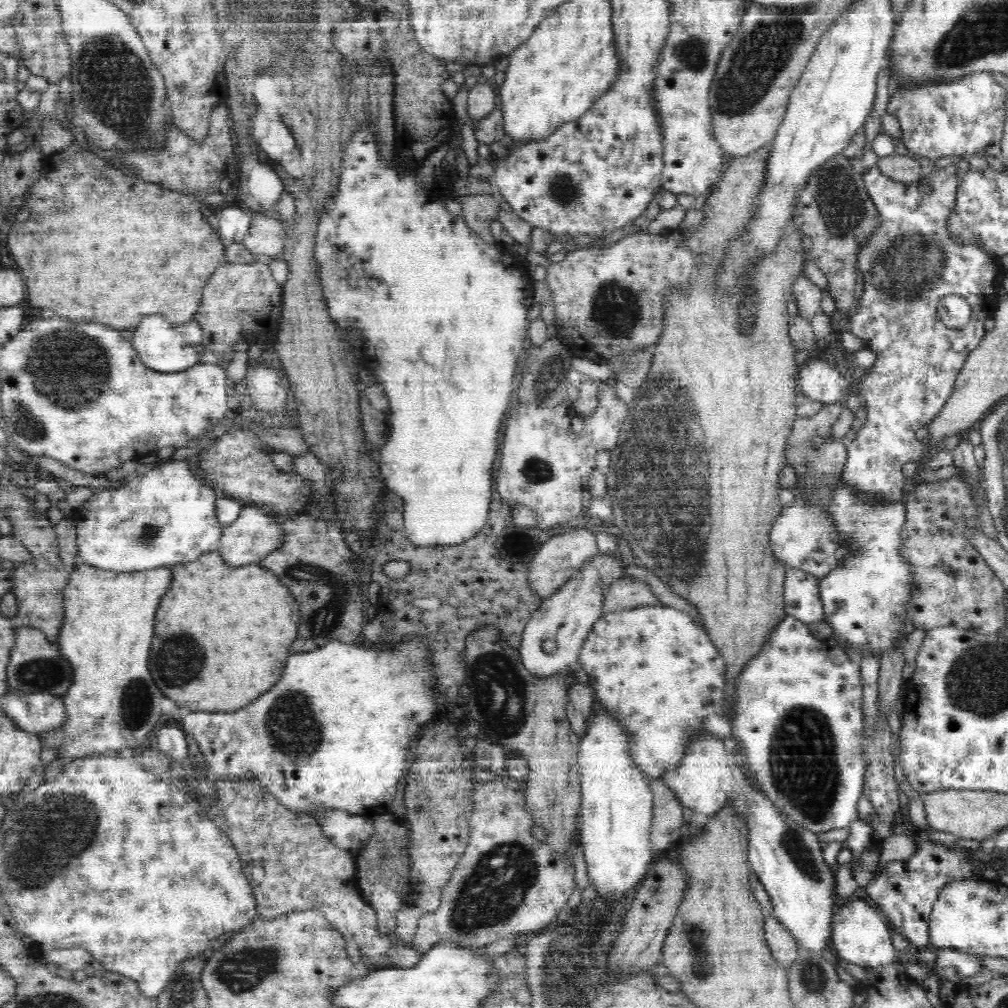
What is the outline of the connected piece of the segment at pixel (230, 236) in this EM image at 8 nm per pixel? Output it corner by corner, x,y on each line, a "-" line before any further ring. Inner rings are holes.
236,206
222,208
219,215
219,238
230,240
232,243
240,243
249,232
253,212

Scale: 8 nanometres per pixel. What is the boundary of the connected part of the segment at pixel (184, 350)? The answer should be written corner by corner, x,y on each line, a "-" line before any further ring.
146,316
134,330
132,346
136,349
140,360
148,368
158,372
183,371
203,360
196,352
195,345
184,342
184,335
180,328
174,328
172,324
168,324
168,320
164,320
164,316

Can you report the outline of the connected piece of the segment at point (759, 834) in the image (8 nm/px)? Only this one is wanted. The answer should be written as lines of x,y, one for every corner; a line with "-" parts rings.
698,734
678,768
660,776
676,792
679,803
694,812
713,816
729,806
744,819
749,836
748,861
773,904
773,916
794,935
799,950
822,953
832,937
832,918
839,905
835,898
835,871
824,863
818,836
794,822
744,776
731,747
709,734

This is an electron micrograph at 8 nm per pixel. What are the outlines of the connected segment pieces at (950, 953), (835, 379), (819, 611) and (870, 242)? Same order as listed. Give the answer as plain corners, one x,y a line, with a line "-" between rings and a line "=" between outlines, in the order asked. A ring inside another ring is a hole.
940,948
933,969
940,979
960,983
964,978
978,976
984,970
984,963
972,956
952,948
=
809,360
801,367
797,384
808,398
834,403
843,398
848,382
832,361
=
787,568
784,584
785,612
806,624
817,623
822,628
824,618
821,579
806,569
=
876,165
862,173
866,190
880,219
877,220
878,228
860,244
858,250
856,266
864,281
865,290
860,299
862,306
854,316
850,316
848,328
852,334
861,338
864,348
870,348
878,354
878,362
870,370
870,376
855,391
866,400
867,418
857,431
855,439
849,441
844,481
848,483
849,490
863,502
904,501
905,478
902,466
908,462
919,463
927,450
922,448
924,441
918,440
914,434
944,408
945,401
952,394
960,368
964,366
969,352
980,344
986,332
984,322
992,315
1002,296
994,290
994,280
1000,266
996,256
990,255
986,247
975,240
969,242
965,238
950,239
948,235
948,220
956,210
958,173
957,165
944,166
938,173
933,172
926,179
933,184
929,195
920,192
920,181
907,185
903,181
892,180
891,177
884,176
-
949,294
963,296
972,307
970,322
962,328
947,328
937,315
938,303

